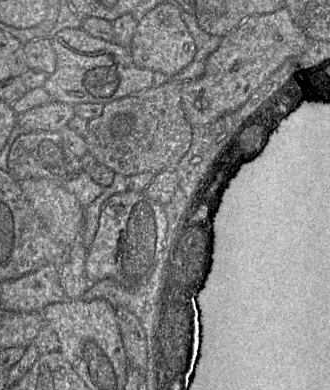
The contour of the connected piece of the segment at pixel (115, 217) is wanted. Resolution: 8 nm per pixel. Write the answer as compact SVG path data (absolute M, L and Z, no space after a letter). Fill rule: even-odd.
M143 192L114 194L101 206L99 226L85 260L90 283L111 278L127 289L143 286L151 276L163 247L167 231L164 207Z

